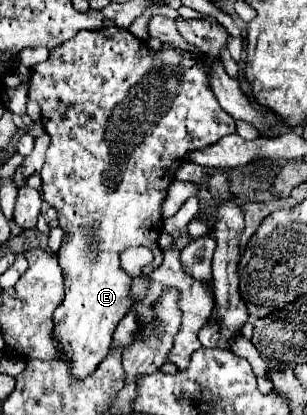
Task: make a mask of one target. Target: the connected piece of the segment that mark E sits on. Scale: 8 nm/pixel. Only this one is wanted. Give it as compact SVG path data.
M103 27L97 31L81 31L77 33L77 37L65 41L63 45L59 45L57 49L49 51L49 57L43 63L37 63L31 69L31 77L27 81L29 91L27 97L35 99L41 107L41 123L45 127L45 133L51 137L51 145L47 149L47 161L41 169L41 197L57 209L57 219L59 219L59 227L65 231L61 249L57 253L57 261L63 269L63 279L65 279L65 299L63 305L59 305L53 313L53 333L55 339L59 341L59 357L65 357L71 365L71 375L73 379L83 379L89 373L93 373L93 369L97 369L97 365L109 355L111 351L111 337L115 327L119 325L119 321L127 315L127 311L131 309L133 301L131 301L131 285L133 285L133 277L129 277L119 261L119 253L127 247L135 247L135 245L145 245L153 251L153 261L149 265L145 265L145 273L153 271L161 265L163 261L163 251L159 253L159 235L163 231L163 219L161 219L161 203L167 195L167 187L169 183L175 179L175 171L177 167L185 161L185 155L189 151L195 149L203 149L207 145L215 145L221 137L235 133L235 119L231 115L227 115L221 105L217 103L217 99L213 97L213 91L209 89L209 81L207 81L207 71L199 65L199 61L183 51L175 51L169 49L167 45L163 47L163 51L155 53L147 49L147 43L141 41L139 37L135 37L133 33L119 29L119 27Z

